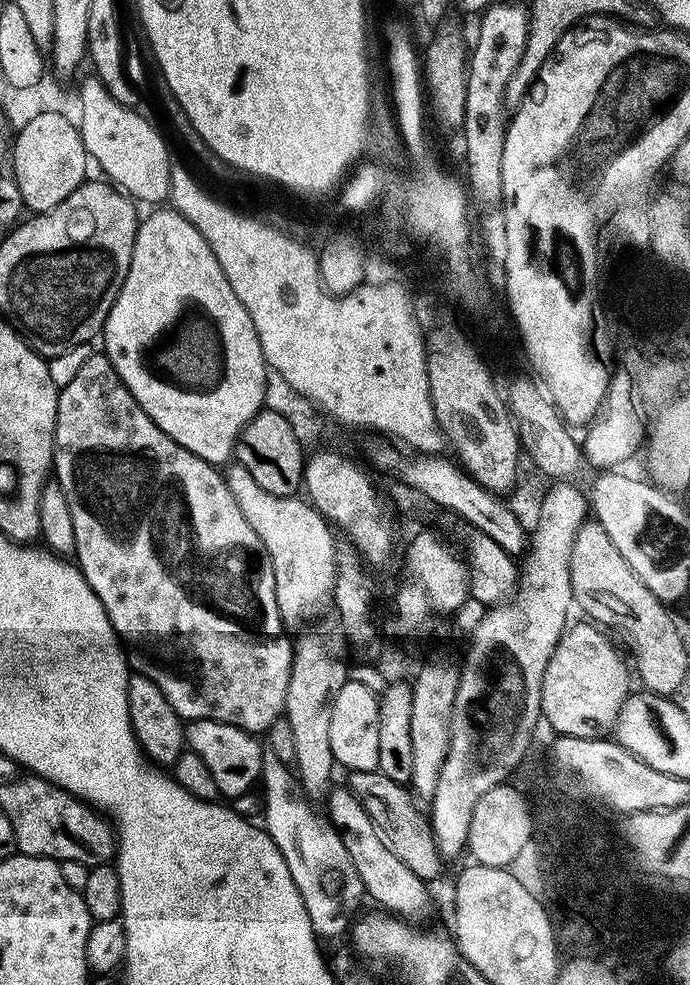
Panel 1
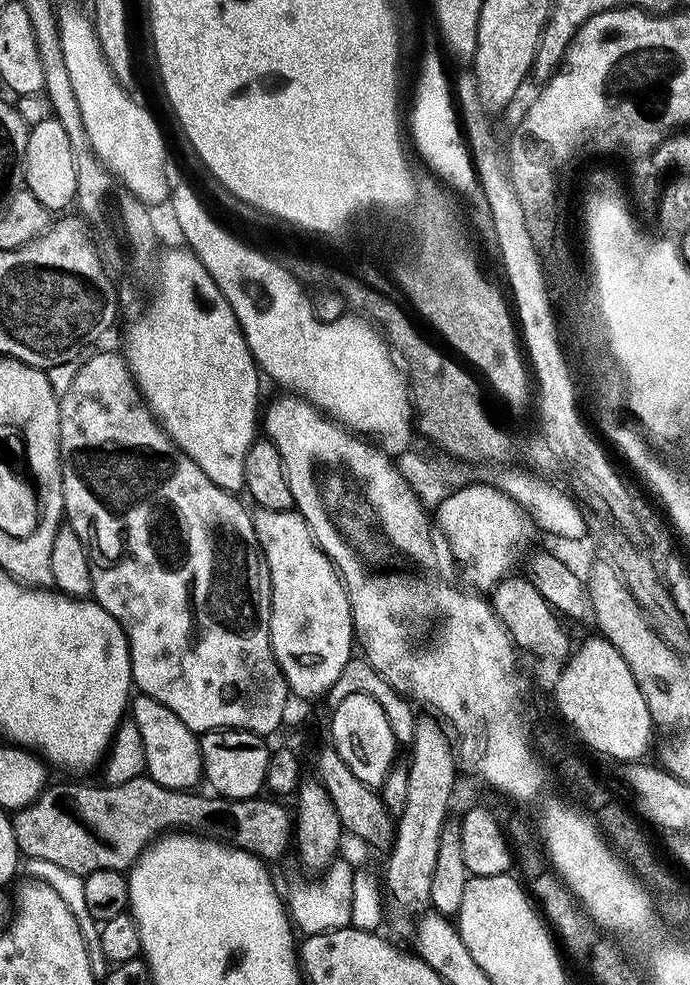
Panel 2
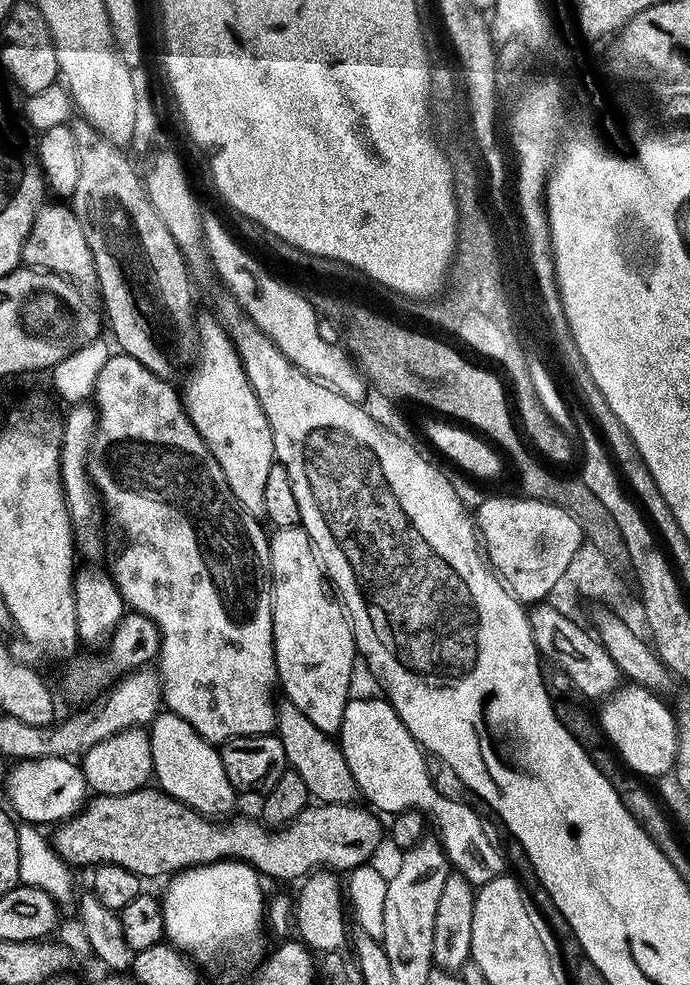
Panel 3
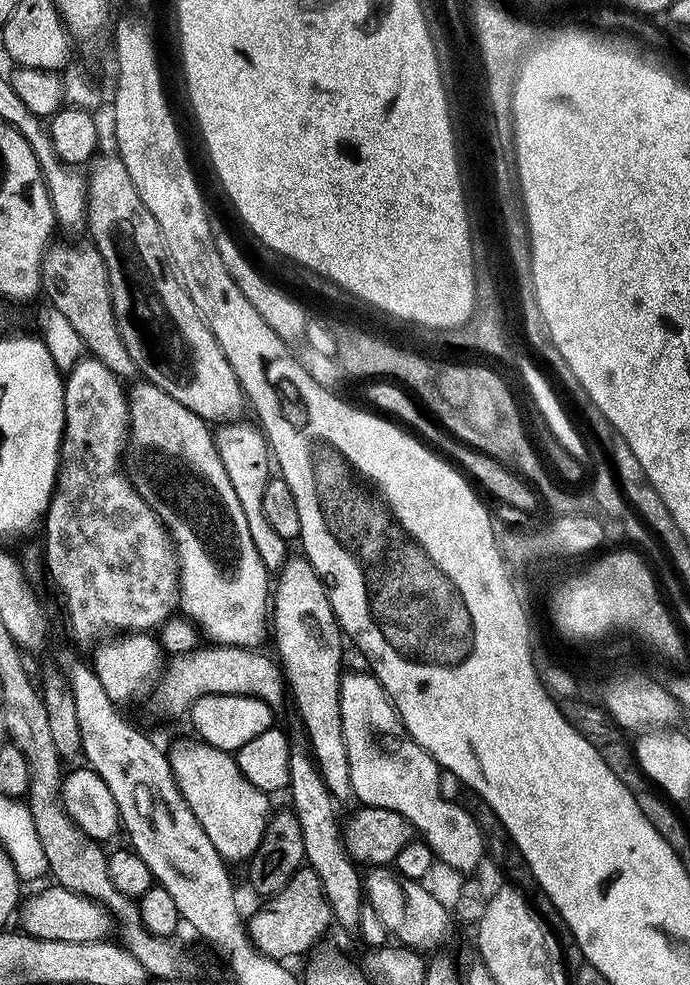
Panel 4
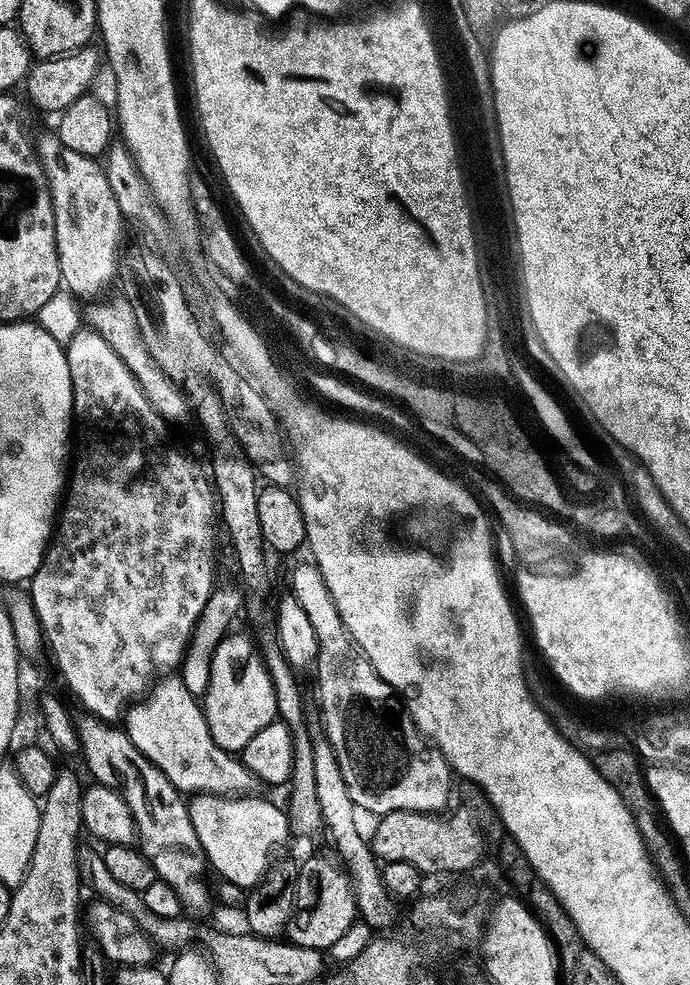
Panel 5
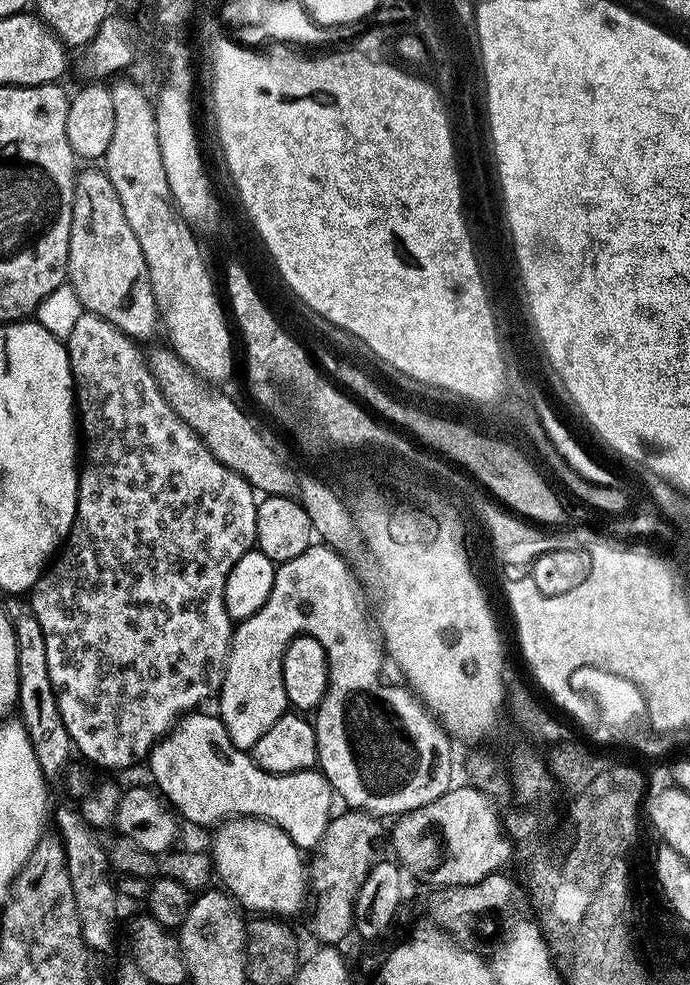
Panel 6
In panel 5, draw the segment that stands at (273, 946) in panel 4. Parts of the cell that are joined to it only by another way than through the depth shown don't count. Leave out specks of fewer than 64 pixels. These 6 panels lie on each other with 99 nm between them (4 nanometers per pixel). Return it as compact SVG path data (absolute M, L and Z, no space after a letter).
M312 856L299 869L296 880L296 910L288 924L286 936L291 943L300 947L331 950L334 942L338 942L338 938L342 938L342 934L346 934L346 930L350 930L350 926L357 923L358 913L352 879L345 869L335 859L333 860L328 856Z

